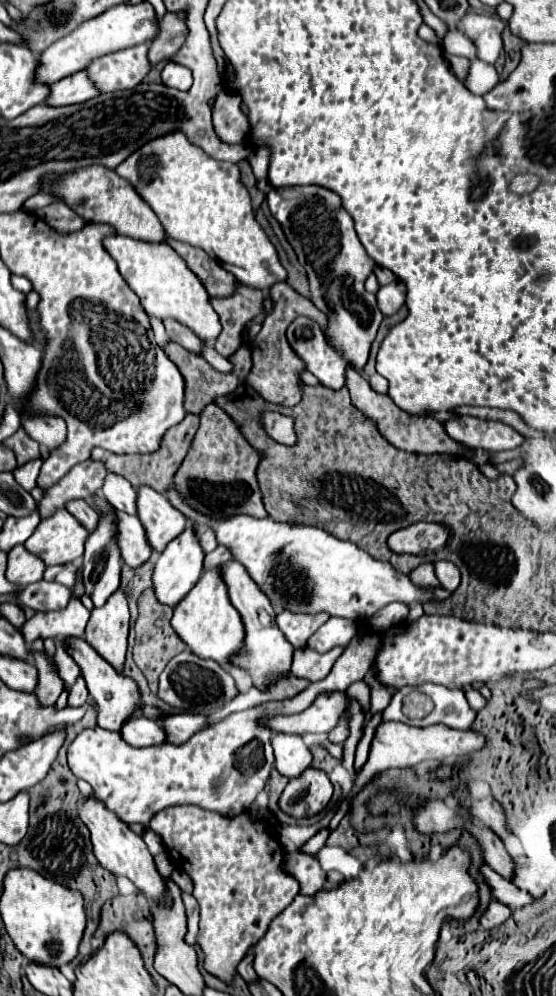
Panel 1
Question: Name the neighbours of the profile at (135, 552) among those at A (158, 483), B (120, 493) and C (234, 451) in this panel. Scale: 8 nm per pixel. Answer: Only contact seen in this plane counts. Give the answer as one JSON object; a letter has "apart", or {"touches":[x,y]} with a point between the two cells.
{"A":"apart","B":{"touches":[124,511]},"C":"apart"}

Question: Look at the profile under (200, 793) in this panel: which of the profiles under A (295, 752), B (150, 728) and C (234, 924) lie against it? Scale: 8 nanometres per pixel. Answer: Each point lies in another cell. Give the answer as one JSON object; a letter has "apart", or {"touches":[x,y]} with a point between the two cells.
{"A":{"touches":[272,750]},"B":{"touches":[135,746]},"C":{"touches":[199,807]}}

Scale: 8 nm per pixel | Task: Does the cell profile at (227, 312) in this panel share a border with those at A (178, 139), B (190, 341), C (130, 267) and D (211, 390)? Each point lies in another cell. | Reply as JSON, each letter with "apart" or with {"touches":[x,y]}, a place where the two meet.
{"A":{"touches":[252,286]},"B":"apart","C":{"touches":[219,319]},"D":{"touches":[235,350]}}

